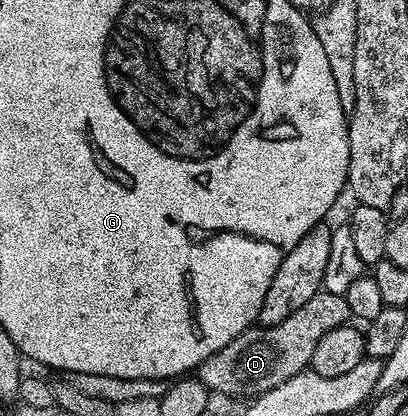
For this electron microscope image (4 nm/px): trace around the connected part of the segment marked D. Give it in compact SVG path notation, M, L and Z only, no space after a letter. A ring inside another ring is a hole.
M321 289L319 294L310 296L310 300L306 300L298 312L286 316L282 324L256 324L243 330L237 338L230 340L230 344L226 344L226 348L203 362L198 368L199 380L213 395L229 394L232 398L251 400L257 394L270 392L270 388L290 380L290 376L305 369L314 356L314 344L318 344L326 332L345 325L349 318L344 296Z

